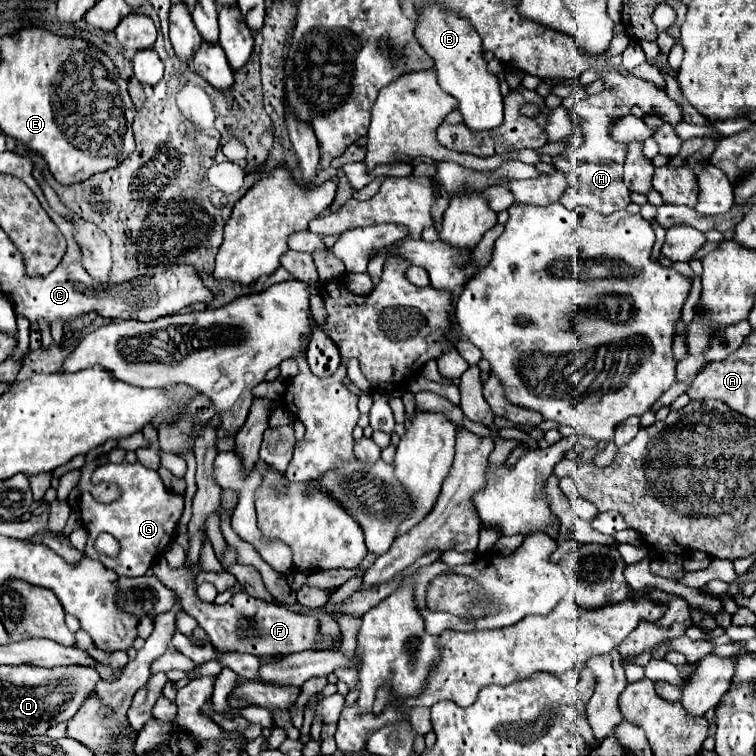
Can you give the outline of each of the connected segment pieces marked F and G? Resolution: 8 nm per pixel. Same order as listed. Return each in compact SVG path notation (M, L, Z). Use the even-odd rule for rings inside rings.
M209 540L203 544L201 560L195 568L177 568L171 570L165 562L165 558L159 558L153 564L155 576L171 590L175 590L181 596L183 610L193 616L199 626L207 632L211 644L219 652L247 652L253 656L275 656L275 654L291 654L291 652L301 652L309 650L315 646L315 636L319 630L319 622L315 616L301 616L291 612L289 608L277 604L277 602L267 602L261 598L253 598L245 592L239 592L233 596L227 604L205 604L197 598L195 576L199 570L207 572L218 572L223 570L221 562L215 558L213 547Z
M107 462L93 472L91 482L95 486L101 482L115 484L121 494L115 502L109 502L109 504L97 502L91 492L81 494L81 504L79 504L81 520L83 520L85 530L89 532L85 556L99 560L105 568L115 570L119 576L145 576L145 572L151 568L153 560L163 554L165 546L173 538L175 526L183 512L183 496L165 490L159 474L155 470L143 466L141 462L135 462L135 464ZM101 532L109 532L119 540L121 552L117 558L107 558L107 556L101 556L95 552L93 542Z

